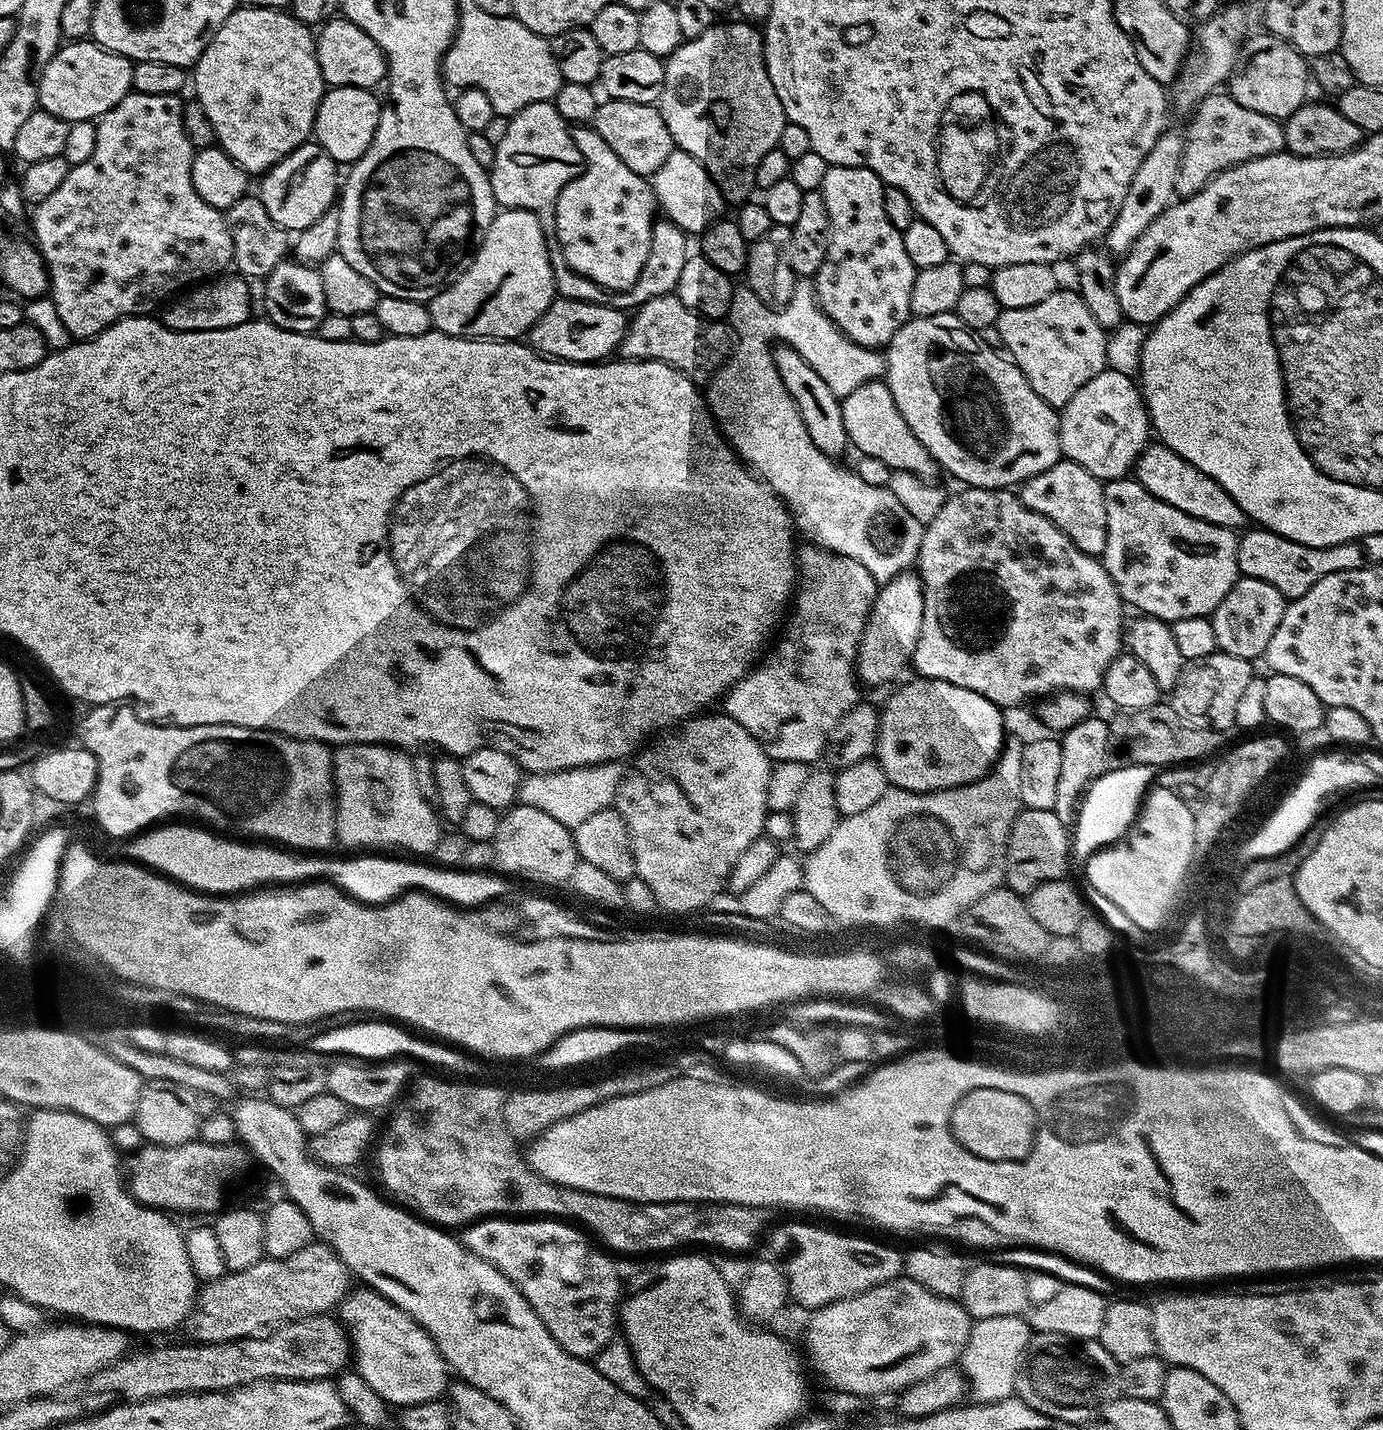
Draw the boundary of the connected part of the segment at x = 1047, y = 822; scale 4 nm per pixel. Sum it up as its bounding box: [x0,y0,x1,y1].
[1004,808,1070,897]

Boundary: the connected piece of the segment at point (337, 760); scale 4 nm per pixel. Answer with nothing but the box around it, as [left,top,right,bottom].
[332,744,442,854]

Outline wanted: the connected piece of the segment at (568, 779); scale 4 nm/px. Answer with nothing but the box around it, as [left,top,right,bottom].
[518,760,625,830]

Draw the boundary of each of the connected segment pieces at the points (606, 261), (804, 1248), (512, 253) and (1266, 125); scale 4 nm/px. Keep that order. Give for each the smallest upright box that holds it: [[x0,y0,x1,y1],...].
[[556,126,658,293],[767,1224,904,1310],[428,208,557,342],[1176,90,1285,198]]

